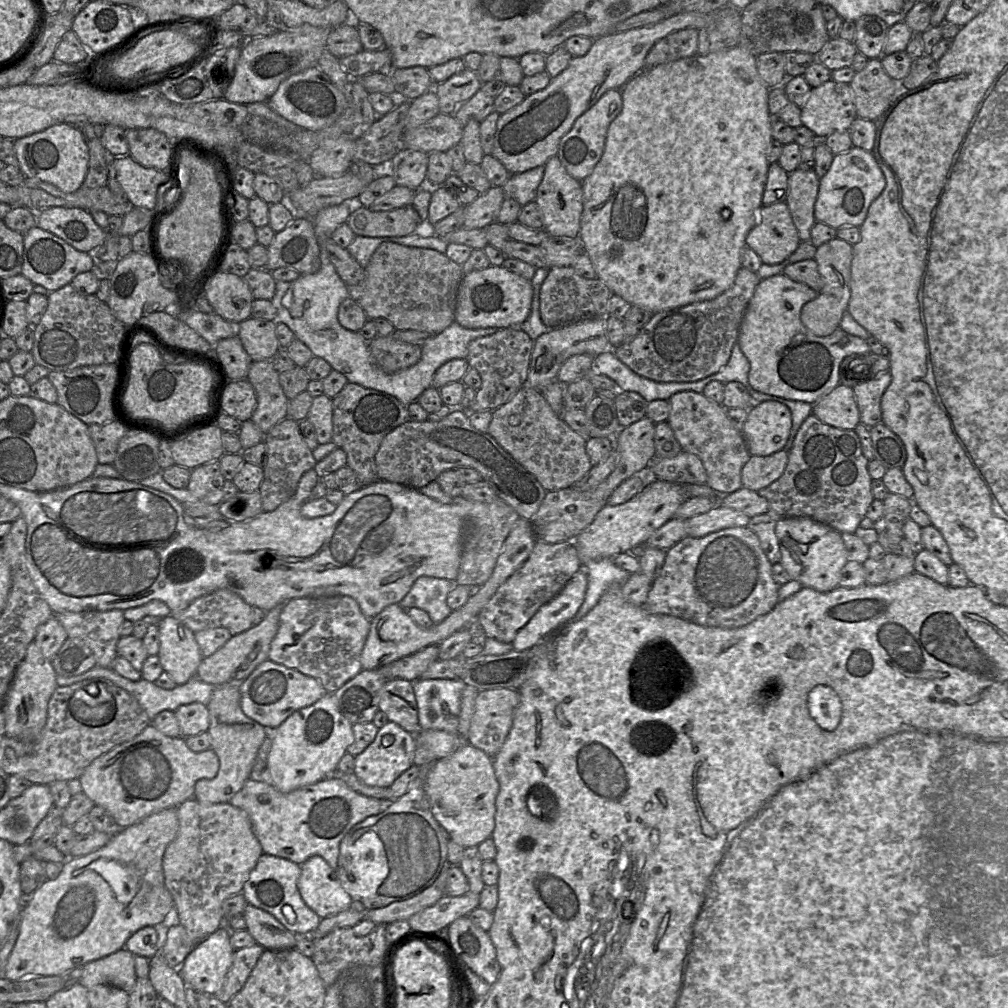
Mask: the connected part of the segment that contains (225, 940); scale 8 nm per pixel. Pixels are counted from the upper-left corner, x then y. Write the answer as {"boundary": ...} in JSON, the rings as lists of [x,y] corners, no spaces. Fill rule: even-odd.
{"boundary":[[[225,925],[201,941],[187,956],[184,963],[178,969],[187,986],[197,992],[214,996],[224,985],[226,975],[233,962],[235,949],[230,943],[231,931]]]}

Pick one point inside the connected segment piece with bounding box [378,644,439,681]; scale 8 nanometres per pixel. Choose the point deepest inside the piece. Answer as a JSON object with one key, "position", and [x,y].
{"position":[410,667]}

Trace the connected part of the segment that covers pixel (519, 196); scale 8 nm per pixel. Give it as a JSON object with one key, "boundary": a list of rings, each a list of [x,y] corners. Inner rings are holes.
{"boundary":[[[542,165],[523,173],[511,175],[502,186],[505,198],[512,198],[521,206],[535,201],[544,172],[545,165]]]}

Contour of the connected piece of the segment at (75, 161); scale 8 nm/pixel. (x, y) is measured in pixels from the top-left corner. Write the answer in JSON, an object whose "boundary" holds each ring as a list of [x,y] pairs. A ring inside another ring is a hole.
{"boundary":[[[53,125],[13,141],[19,169],[26,178],[49,183],[64,193],[73,193],[83,184],[89,167],[89,152],[83,135],[76,127]]]}

